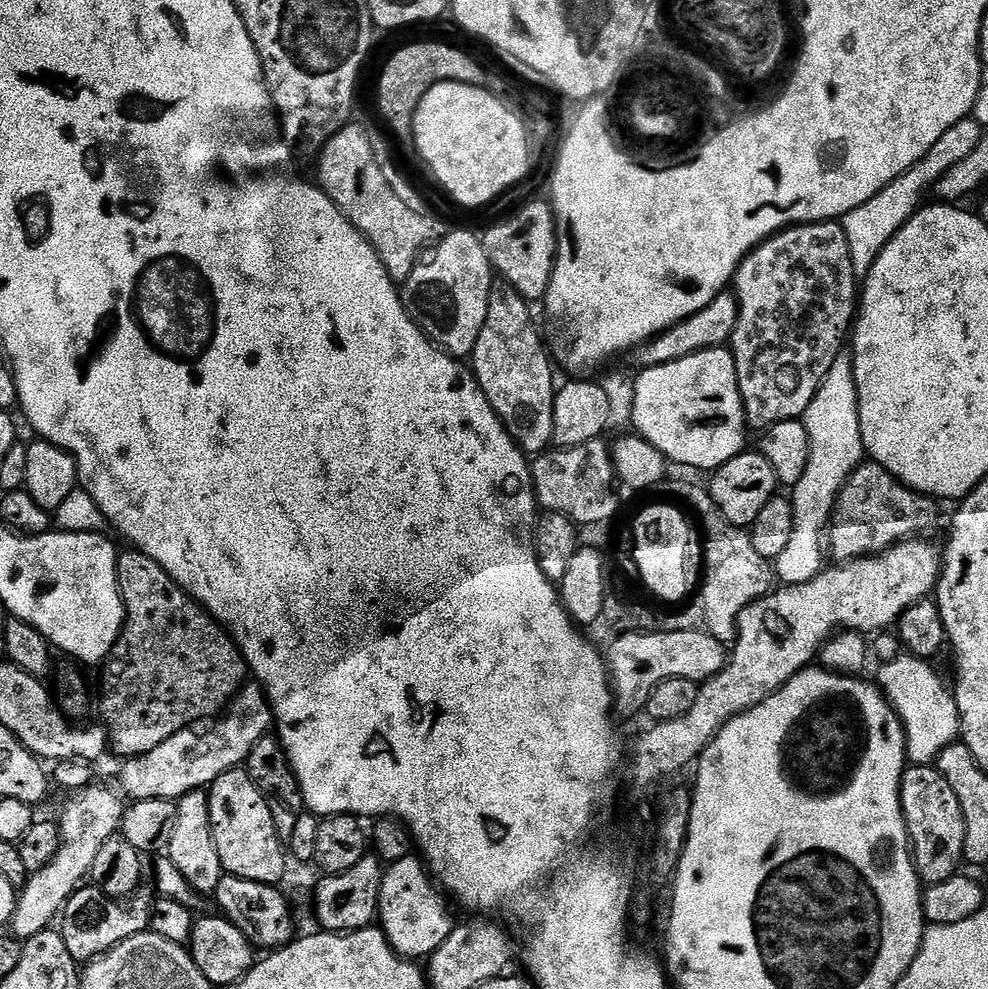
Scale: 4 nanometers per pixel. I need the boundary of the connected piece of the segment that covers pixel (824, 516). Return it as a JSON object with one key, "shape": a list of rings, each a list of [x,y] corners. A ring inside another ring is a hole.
{"shape":[[[842,354],[830,366],[830,374],[822,382],[814,402],[805,410],[802,422],[810,438],[810,458],[806,462],[806,474],[791,485],[790,499],[794,510],[794,531],[786,550],[774,561],[774,576],[781,585],[809,584],[825,567],[826,552],[820,547],[826,544],[826,529],[836,511],[836,499],[844,483],[852,477],[852,471],[865,459],[860,415],[858,414],[858,390],[854,378],[852,357]]]}

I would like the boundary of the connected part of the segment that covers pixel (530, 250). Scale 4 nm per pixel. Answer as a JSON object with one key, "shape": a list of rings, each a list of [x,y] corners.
{"shape":[[[547,199],[536,200],[520,208],[509,220],[483,233],[484,249],[495,275],[529,302],[543,301],[548,294],[550,278],[556,265],[556,215]]]}

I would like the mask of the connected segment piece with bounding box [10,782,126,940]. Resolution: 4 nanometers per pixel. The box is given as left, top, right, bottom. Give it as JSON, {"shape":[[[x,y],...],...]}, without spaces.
{"shape":[[[93,782],[87,788],[73,791],[68,796],[68,805],[65,806],[64,813],[58,817],[60,826],[58,854],[54,854],[54,858],[45,868],[31,873],[28,883],[19,889],[16,909],[12,911],[10,921],[11,935],[23,940],[30,938],[47,929],[63,913],[64,903],[77,888],[81,887],[83,880],[80,879],[85,879],[89,875],[98,850],[105,845],[108,838],[119,833],[126,804],[115,791],[113,792],[103,788],[99,782]]]}

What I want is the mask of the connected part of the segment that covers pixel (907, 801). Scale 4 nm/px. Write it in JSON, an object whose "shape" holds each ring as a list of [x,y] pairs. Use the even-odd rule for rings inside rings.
{"shape":[[[908,766],[900,784],[900,801],[912,846],[916,872],[925,885],[946,882],[961,871],[966,842],[966,822],[962,818],[962,802],[950,782],[934,766]]]}

